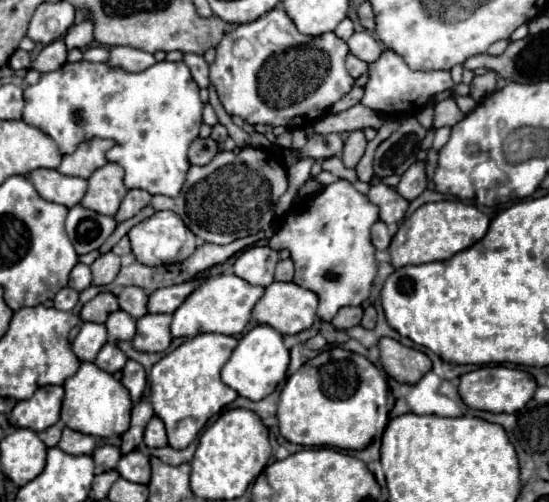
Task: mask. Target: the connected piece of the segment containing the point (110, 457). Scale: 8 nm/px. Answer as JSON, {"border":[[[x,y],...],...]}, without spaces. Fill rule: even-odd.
{"border":[[[102,445],[102,447],[94,449],[92,457],[94,457],[94,463],[96,463],[96,473],[104,473],[104,471],[116,469],[118,459],[122,457],[122,453],[114,445]]]}

